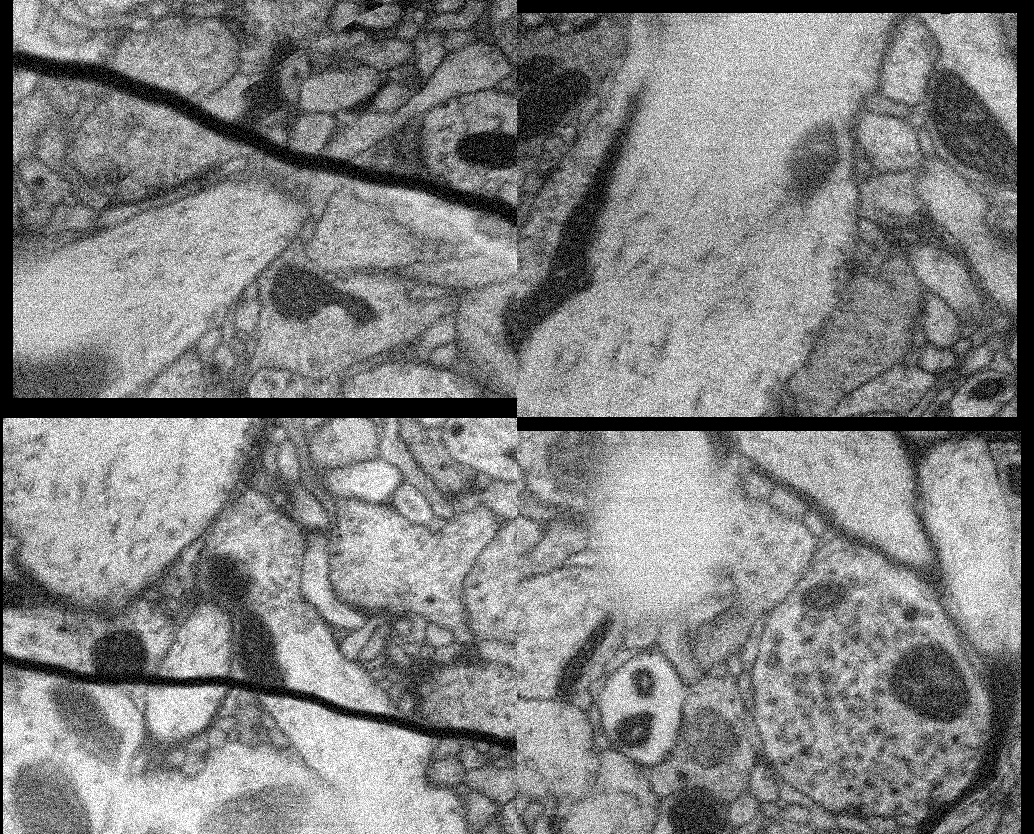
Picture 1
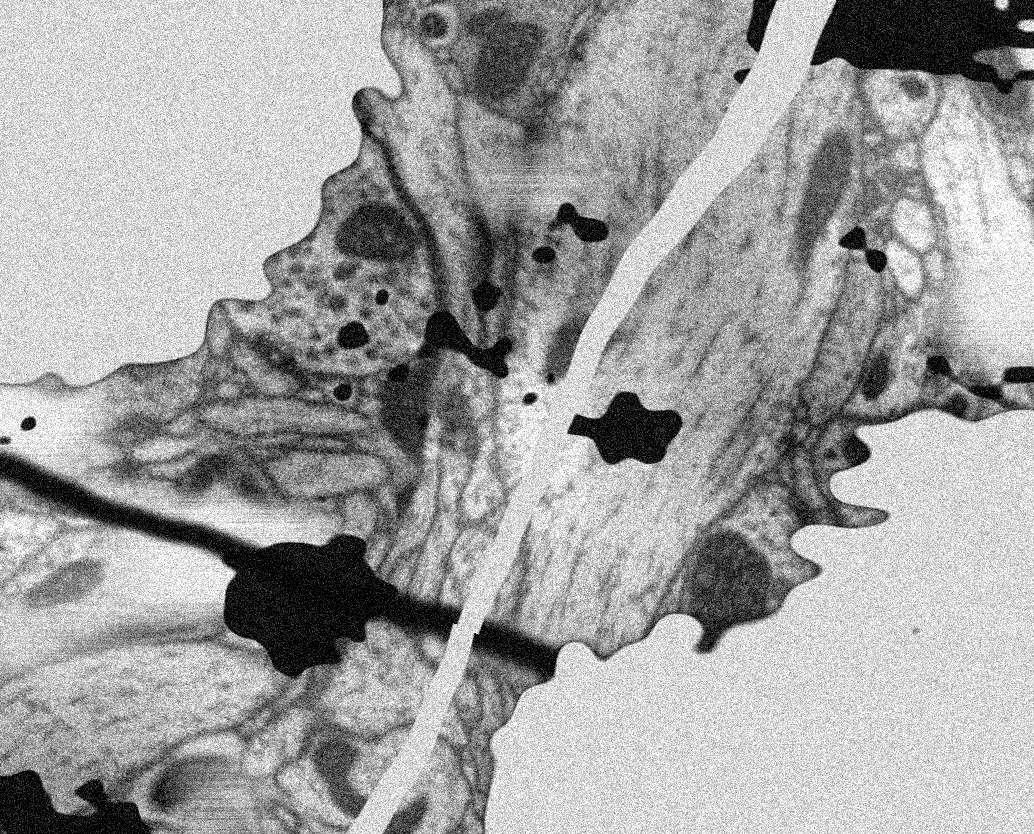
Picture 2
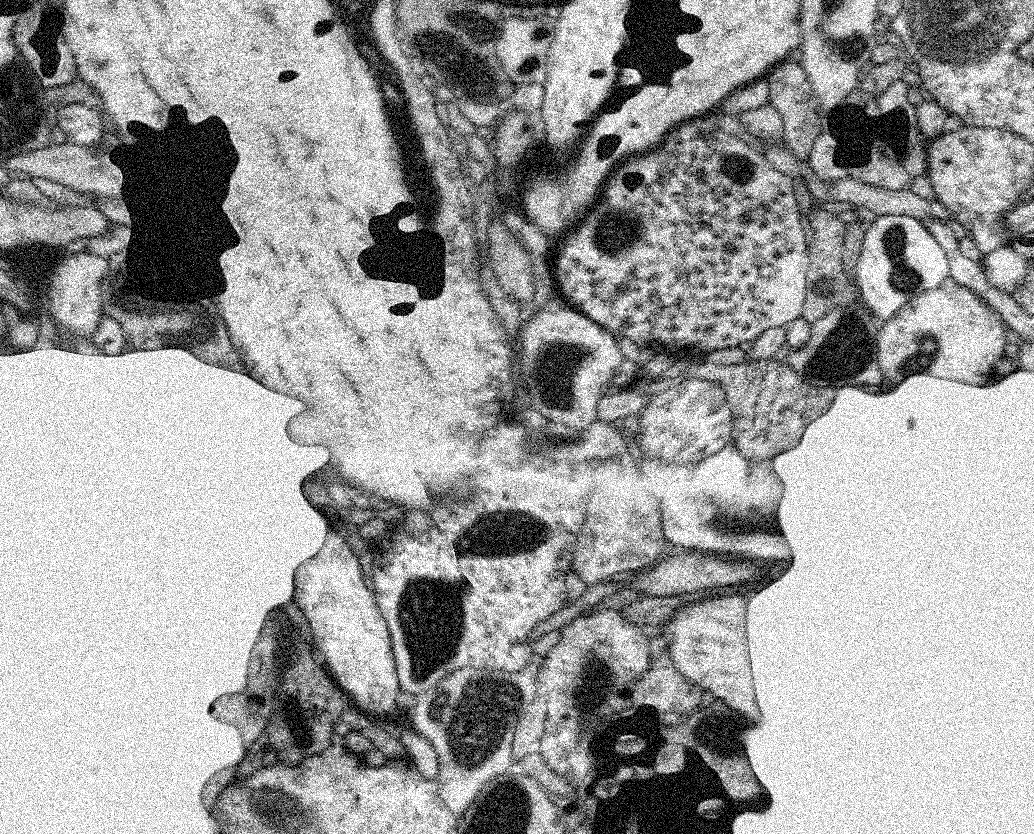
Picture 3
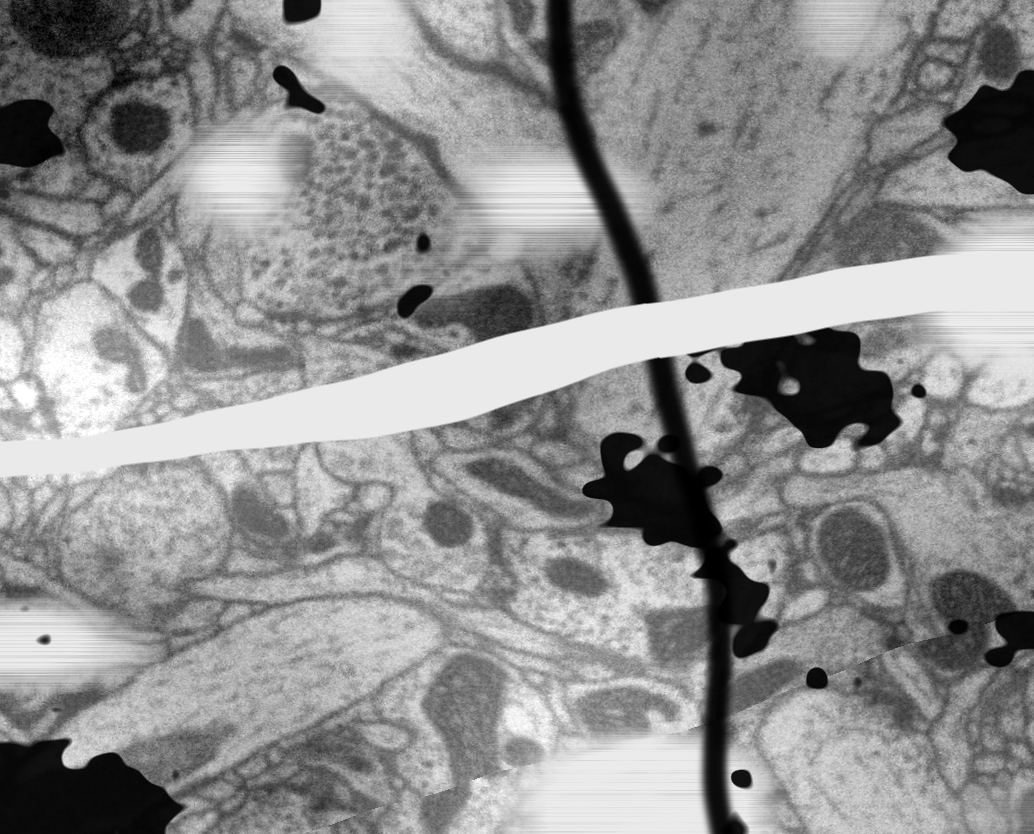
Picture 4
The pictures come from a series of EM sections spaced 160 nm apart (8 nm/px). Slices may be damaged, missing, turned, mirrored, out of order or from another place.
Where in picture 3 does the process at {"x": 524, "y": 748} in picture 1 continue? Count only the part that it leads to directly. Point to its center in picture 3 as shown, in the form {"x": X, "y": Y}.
{"x": 1005, "y": 270}

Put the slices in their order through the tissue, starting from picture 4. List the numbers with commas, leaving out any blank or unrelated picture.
4, 3, 1, 2

